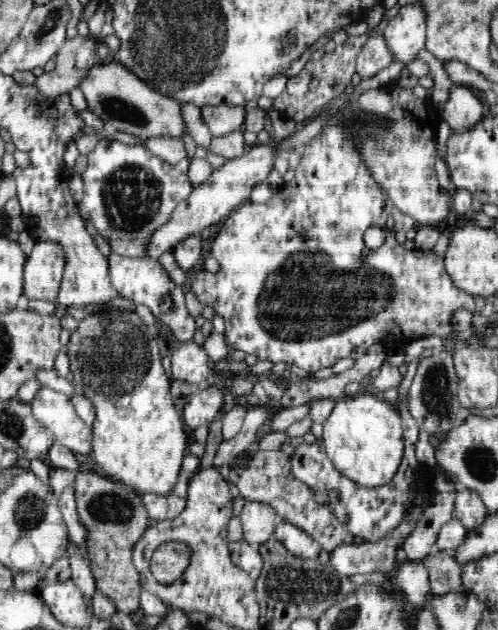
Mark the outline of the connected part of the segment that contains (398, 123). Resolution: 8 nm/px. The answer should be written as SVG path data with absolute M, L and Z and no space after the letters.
M372 89L372 91L366 91L366 93L362 93L358 97L356 103L350 105L350 109L360 109L360 107L365 112L362 115L369 117L369 120L362 120L362 115L360 115L360 124L362 126L365 126L363 125L364 122L371 122L369 113L380 115L380 117L384 117L384 113L386 113L386 115L392 117L392 129L382 139L378 139L378 143L374 143L372 139L364 141L362 155L364 155L364 159L368 163L366 170L370 172L370 177L390 197L398 212L410 216L417 226L438 225L438 223L446 220L455 219L450 205L453 191L450 191L450 187L449 192L442 190L435 171L437 158L436 133L438 133L440 122L439 117L436 117L434 107L430 103L426 103L426 99L414 99L412 91L406 91L406 89L404 91L402 89L394 89L394 91L390 91L390 89Z

